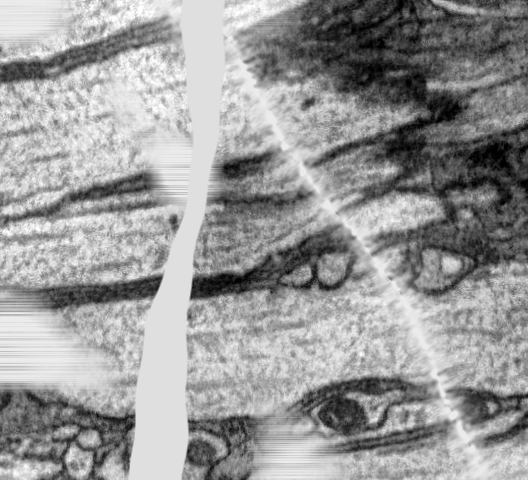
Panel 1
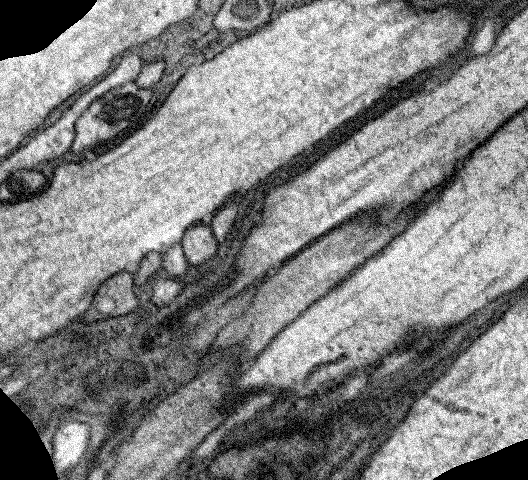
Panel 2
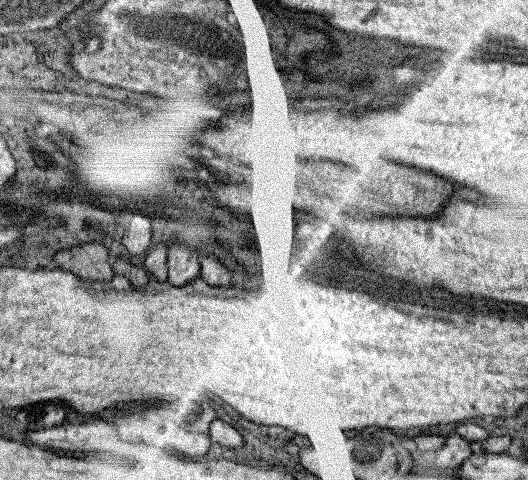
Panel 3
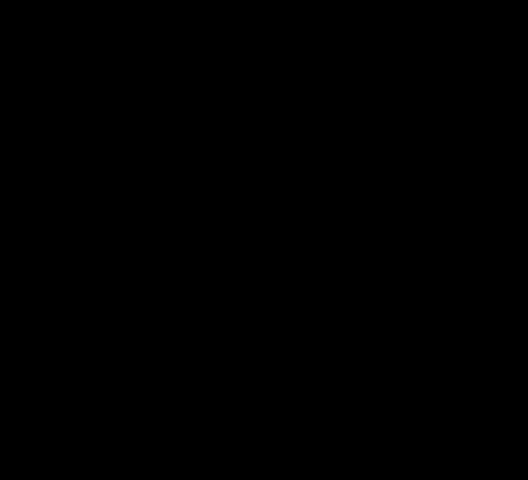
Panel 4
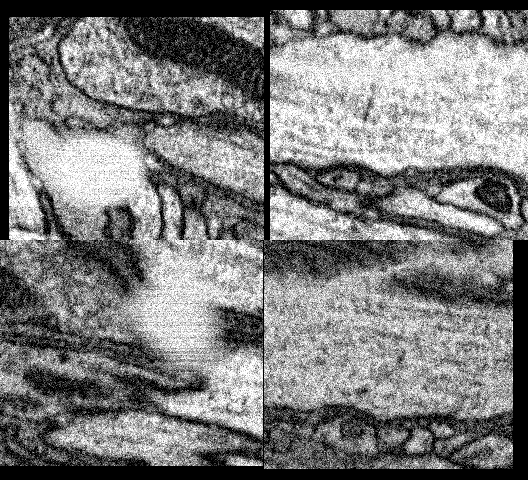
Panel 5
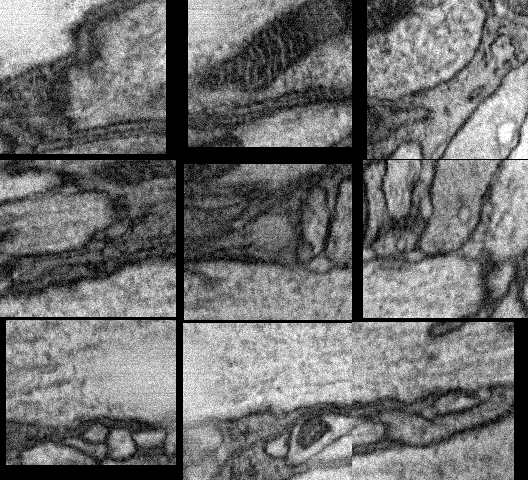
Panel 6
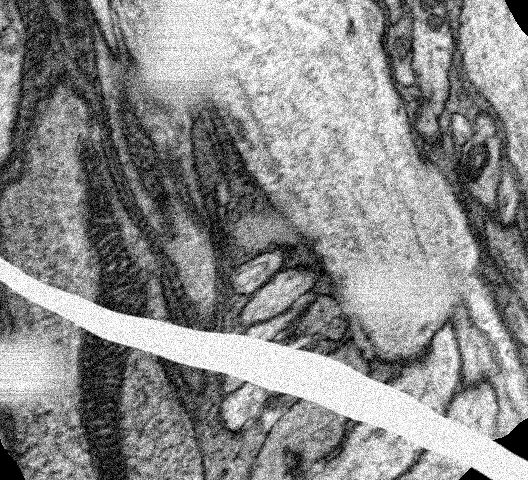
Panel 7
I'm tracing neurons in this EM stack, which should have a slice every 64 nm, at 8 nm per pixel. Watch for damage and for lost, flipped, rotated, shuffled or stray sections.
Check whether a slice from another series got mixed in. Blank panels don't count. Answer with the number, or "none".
none

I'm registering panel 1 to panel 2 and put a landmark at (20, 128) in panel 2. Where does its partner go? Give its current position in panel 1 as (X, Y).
(440, 442)

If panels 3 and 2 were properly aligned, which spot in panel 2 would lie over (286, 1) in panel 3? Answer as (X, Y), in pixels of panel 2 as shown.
(388, 456)

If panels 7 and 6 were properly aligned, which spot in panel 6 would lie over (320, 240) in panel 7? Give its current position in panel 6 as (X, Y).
(313, 280)

